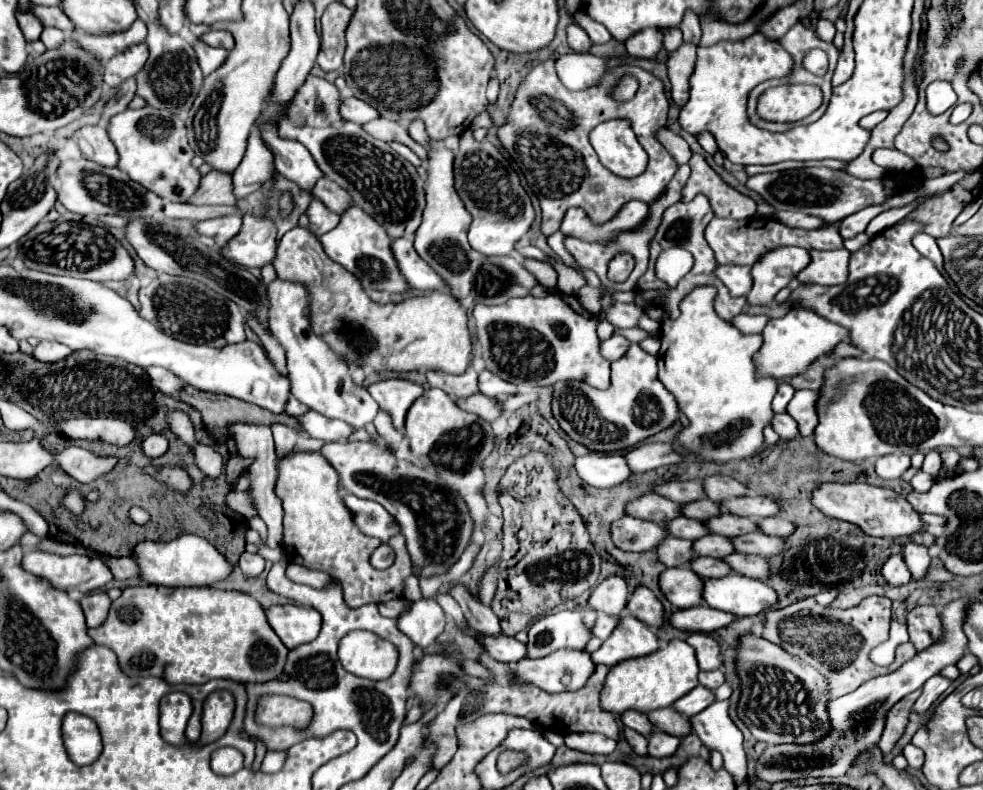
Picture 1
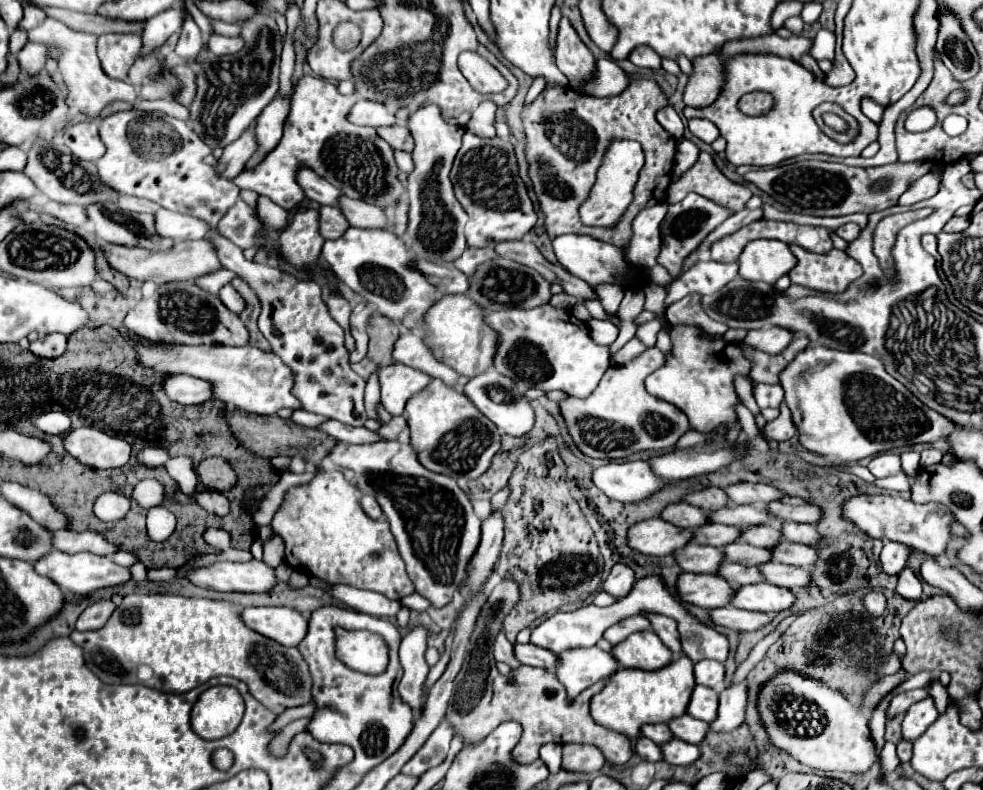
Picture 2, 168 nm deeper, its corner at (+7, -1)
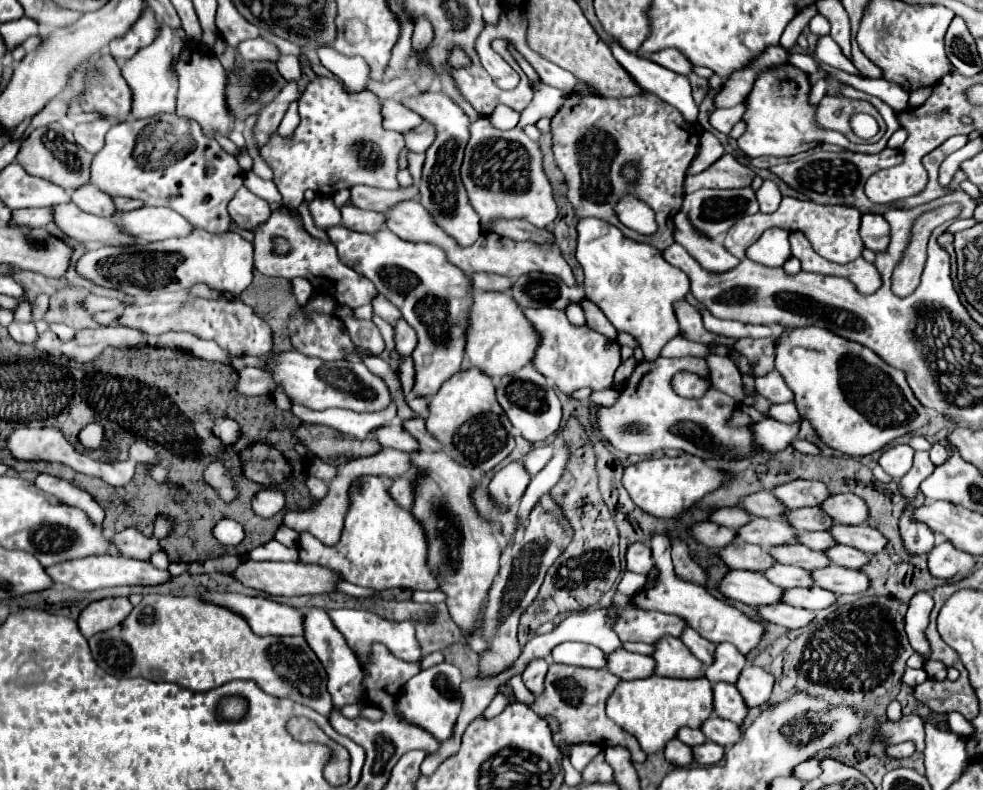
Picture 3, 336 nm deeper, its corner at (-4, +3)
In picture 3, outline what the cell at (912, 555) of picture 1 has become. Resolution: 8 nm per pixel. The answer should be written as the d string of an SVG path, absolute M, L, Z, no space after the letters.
M916 593L912 597L908 613L906 613L906 635L908 635L908 641L910 641L912 649L916 653L920 653L922 657L928 657L928 653L930 653L930 645L928 645L924 629L928 627L932 605L934 605L934 601L932 601L930 593Z

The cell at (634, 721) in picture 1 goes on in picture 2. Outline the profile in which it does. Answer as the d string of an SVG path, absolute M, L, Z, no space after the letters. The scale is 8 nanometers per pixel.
M665 723L643 725L643 727L641 727L641 735L643 735L643 737L649 737L649 739L655 741L657 745L659 745L659 743L665 743L665 741L669 741L669 739L673 737L671 731L669 731L669 727L667 727Z

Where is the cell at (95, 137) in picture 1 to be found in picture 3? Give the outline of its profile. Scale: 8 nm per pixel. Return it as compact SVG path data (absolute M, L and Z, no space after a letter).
M96 119L92 123L82 123L74 129L76 143L80 147L84 147L88 153L98 153L104 147L104 135L108 133L110 127L112 127L112 123L104 121L104 119Z

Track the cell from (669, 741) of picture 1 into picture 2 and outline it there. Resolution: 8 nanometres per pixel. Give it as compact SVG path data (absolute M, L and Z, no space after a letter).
M675 739L665 743L665 745L659 745L661 753L663 753L663 759L671 765L689 765L693 761L699 759L699 747L697 745L691 745L691 743L685 743L681 739Z

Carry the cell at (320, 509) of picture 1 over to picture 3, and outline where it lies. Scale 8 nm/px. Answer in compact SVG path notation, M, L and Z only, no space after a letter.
M362 477L360 485L350 491L350 511L346 515L346 525L338 545L326 547L324 543L302 533L298 541L298 553L302 563L318 563L338 571L348 583L372 587L372 589L390 589L390 587L408 587L422 591L440 589L436 573L426 563L428 543L426 533L420 521L412 511L396 505L392 501L388 487L378 477Z

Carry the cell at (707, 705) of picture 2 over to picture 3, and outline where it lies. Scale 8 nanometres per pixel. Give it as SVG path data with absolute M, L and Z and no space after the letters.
M716 683L714 685L714 713L722 719L728 719L736 725L742 725L748 715L748 705L736 685L732 683Z

